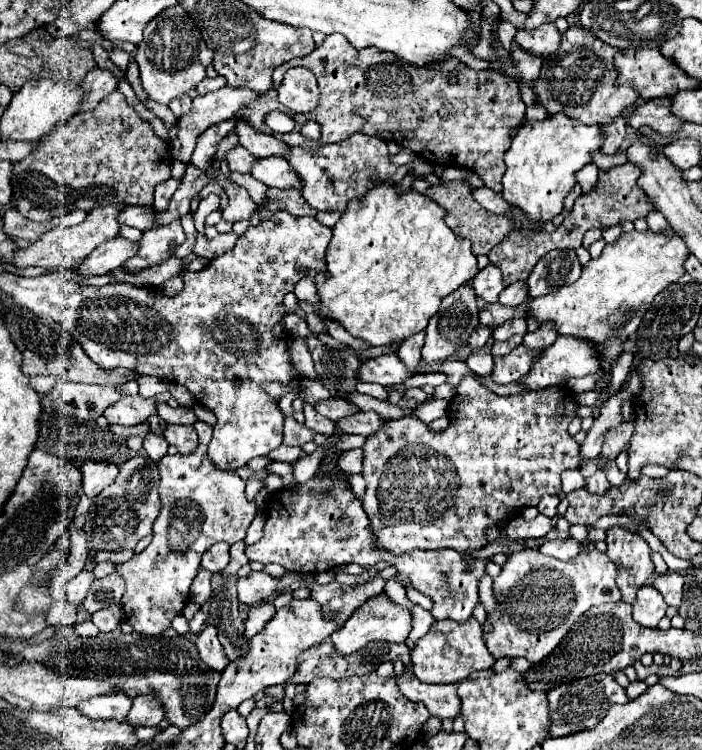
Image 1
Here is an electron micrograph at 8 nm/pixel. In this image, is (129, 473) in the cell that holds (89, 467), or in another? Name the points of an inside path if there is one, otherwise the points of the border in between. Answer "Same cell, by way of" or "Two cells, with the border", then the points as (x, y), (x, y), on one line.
Two cells, with the border (92, 499), (98, 496), (98, 494), (103, 493), (103, 491), (107, 489), (108, 486), (111, 486), (116, 481), (116, 478), (119, 474), (119, 465)

